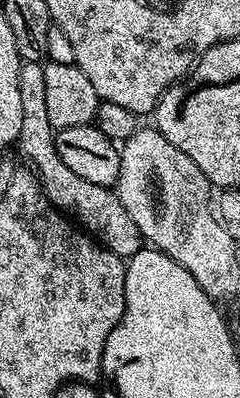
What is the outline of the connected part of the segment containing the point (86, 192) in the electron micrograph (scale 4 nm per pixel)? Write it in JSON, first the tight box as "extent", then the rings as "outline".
{"extent":[17,63,141,261],"outline":[[[23,63],[19,69],[19,80],[23,116],[17,148],[19,147],[20,153],[32,163],[30,166],[34,174],[38,175],[47,200],[70,216],[100,247],[109,249],[124,261],[130,259],[141,249],[141,236],[129,213],[125,213],[125,205],[121,205],[118,194],[112,188],[93,185],[93,181],[77,177],[77,173],[73,173],[73,169],[69,169],[69,165],[61,161],[61,153],[57,153],[56,130],[49,125],[49,116],[45,113],[43,63]]]}

